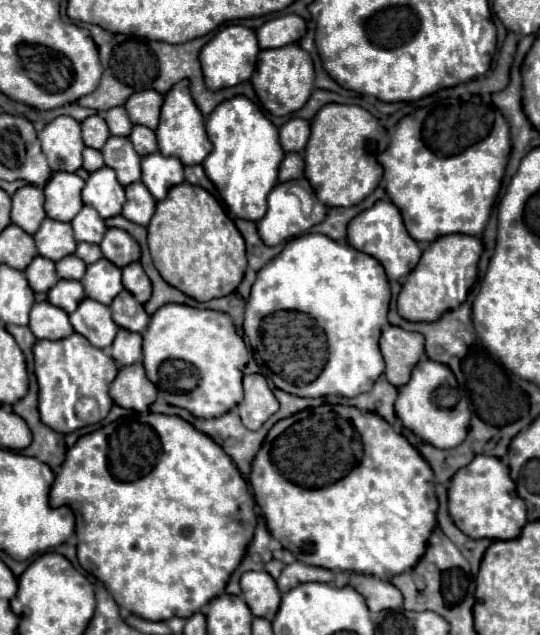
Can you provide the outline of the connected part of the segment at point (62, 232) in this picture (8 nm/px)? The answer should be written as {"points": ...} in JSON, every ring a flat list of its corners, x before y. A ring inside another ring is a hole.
{"points":[[45,218,33,238,39,254,53,262,61,260,67,254,73,254,77,248,77,242,73,238,73,228,69,222]]}

